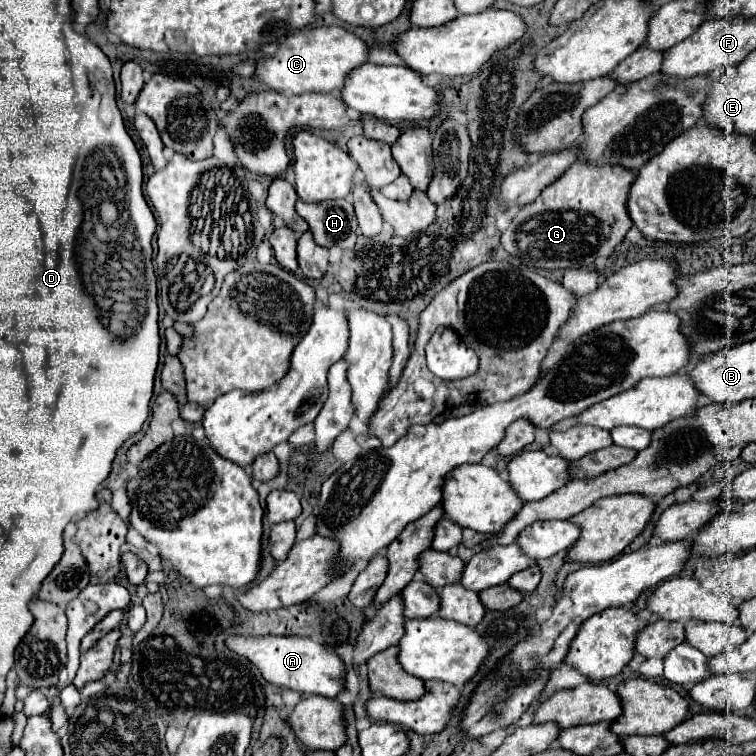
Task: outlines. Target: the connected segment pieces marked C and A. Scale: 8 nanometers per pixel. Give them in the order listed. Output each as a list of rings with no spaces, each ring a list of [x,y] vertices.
[[[337,25],[315,27],[309,31],[293,31],[291,35],[287,35],[285,43],[281,43],[279,51],[273,57],[257,63],[255,77],[267,87],[289,95],[301,95],[309,91],[339,95],[349,71],[361,67],[367,61],[369,45],[355,33]]]
[[[229,637],[227,647],[251,663],[255,663],[263,677],[279,687],[295,689],[303,695],[323,695],[323,697],[337,697],[345,689],[347,665],[345,661],[327,645],[317,643],[309,637]]]

